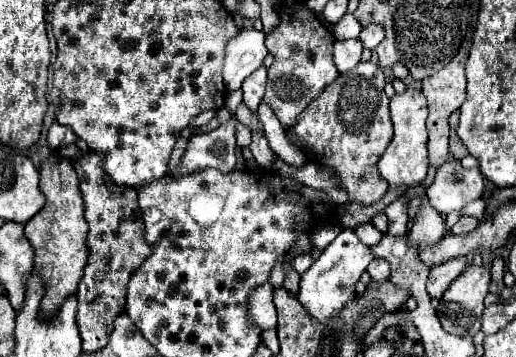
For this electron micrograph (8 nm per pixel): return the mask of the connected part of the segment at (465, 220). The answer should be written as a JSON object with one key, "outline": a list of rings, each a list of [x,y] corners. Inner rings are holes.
{"outline":[[[459,217],[459,221],[453,225],[453,229],[451,229],[451,233],[455,233],[455,235],[467,235],[467,233],[471,233],[475,227],[479,225],[479,221],[477,219],[473,219],[473,217]]]}

